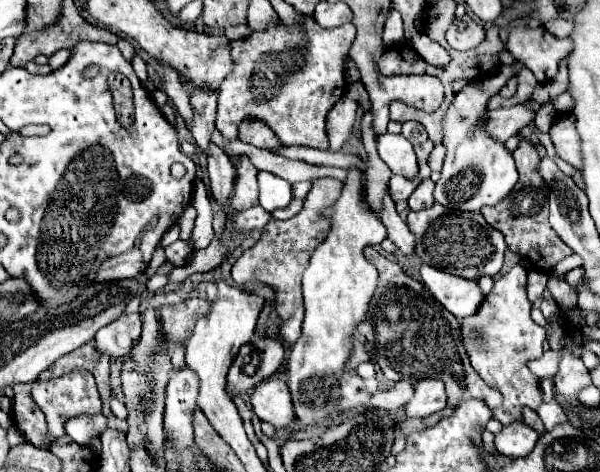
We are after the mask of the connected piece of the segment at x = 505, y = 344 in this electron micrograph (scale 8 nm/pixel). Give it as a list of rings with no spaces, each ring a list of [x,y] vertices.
[[[515,265],[511,271],[495,279],[493,289],[479,305],[477,315],[465,317],[461,321],[461,343],[471,361],[471,367],[481,375],[487,385],[501,391],[503,395],[503,405],[493,411],[493,417],[501,421],[501,425],[521,421],[523,407],[531,407],[533,411],[537,411],[543,403],[539,379],[527,369],[527,363],[543,355],[547,333],[529,315],[531,303],[527,299],[525,281],[525,267]]]

